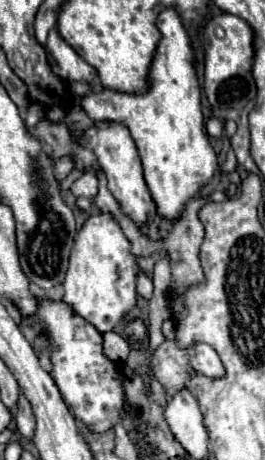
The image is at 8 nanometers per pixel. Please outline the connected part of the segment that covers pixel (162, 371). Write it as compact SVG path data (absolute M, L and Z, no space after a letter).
M166 339L162 345L156 347L156 351L152 355L152 375L162 383L162 387L166 389L166 395L172 397L180 389L186 389L194 375L206 375L210 379L220 379L226 375L226 369L222 365L218 353L210 345L194 343L186 349L182 349L182 347L178 347L176 339Z

